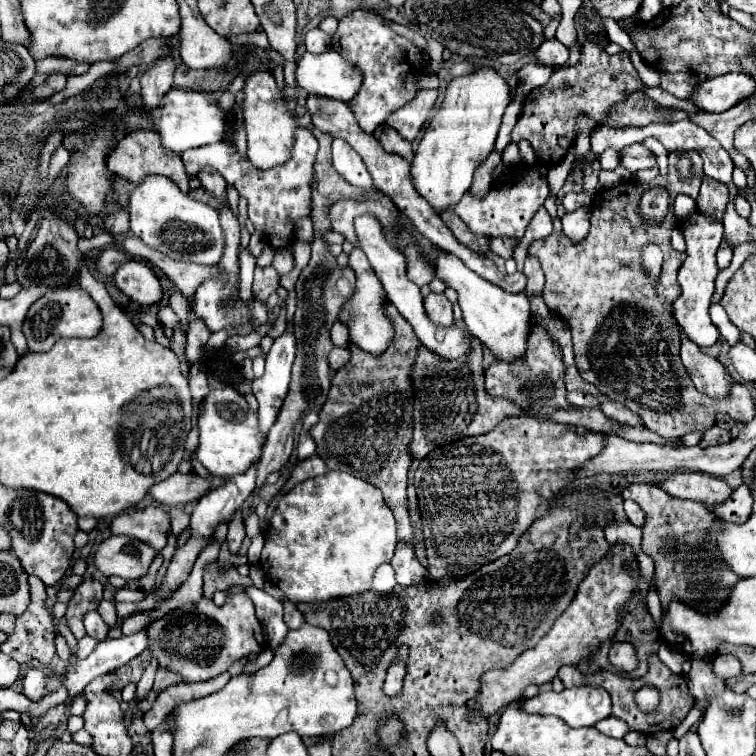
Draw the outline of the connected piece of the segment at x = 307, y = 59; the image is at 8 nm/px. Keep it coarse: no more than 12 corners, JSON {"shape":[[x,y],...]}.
{"shape":[[330,49],[304,53],[296,81],[308,93],[350,101],[364,77]]}

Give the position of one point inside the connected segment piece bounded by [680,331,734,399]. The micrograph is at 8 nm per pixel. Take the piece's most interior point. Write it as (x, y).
(709, 375)

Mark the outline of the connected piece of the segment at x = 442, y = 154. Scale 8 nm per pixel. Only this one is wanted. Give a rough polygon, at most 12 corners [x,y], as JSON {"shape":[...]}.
{"shape":[[490,67],[450,81],[410,169],[438,215],[494,151],[510,99]]}

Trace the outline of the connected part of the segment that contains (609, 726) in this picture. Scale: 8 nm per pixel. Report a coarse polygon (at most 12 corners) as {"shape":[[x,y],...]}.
{"shape":[[616,717],[596,725],[600,733],[622,739],[630,733],[624,721]]}

